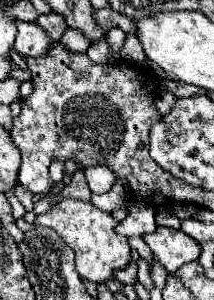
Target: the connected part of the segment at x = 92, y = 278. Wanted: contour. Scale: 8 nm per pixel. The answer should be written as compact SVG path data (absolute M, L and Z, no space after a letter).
M60 200L56 206L52 206L46 214L36 216L36 224L40 226L48 226L52 230L56 230L62 240L74 250L76 254L76 270L78 274L94 284L104 284L108 280L114 278L114 272L120 268L126 268L130 264L130 246L126 236L120 236L116 232L116 220L96 208L90 202L82 202L82 200Z

